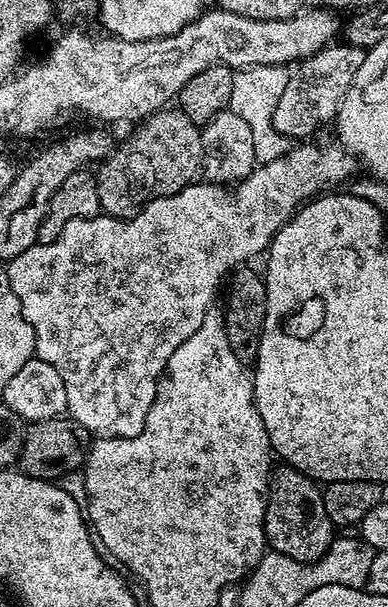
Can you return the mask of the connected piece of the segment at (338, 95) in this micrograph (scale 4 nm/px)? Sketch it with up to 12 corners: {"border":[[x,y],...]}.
{"border":[[324,46],[293,69],[273,112],[304,140],[335,119],[366,56]]}

